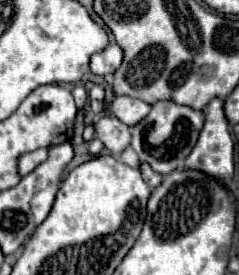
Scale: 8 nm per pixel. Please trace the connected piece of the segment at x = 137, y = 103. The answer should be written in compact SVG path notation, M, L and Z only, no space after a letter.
M116 97L112 101L112 107L110 107L110 113L116 115L122 123L126 123L128 127L134 127L136 123L140 123L148 113L150 113L150 105L140 101L140 99L132 99L132 97Z

